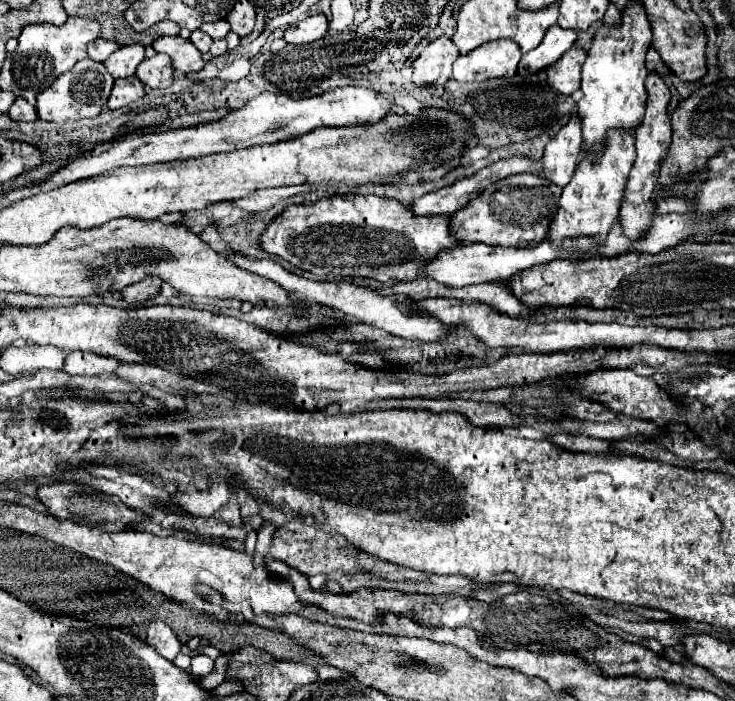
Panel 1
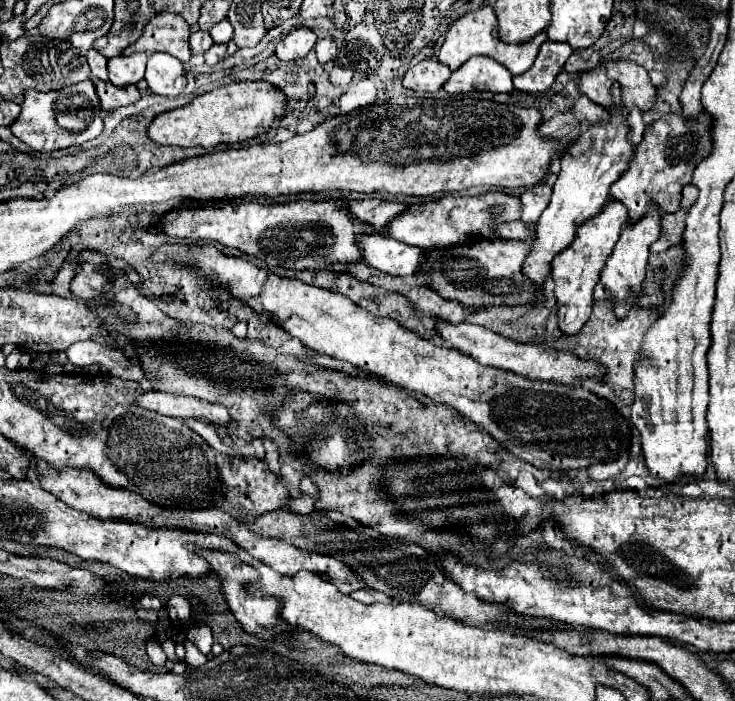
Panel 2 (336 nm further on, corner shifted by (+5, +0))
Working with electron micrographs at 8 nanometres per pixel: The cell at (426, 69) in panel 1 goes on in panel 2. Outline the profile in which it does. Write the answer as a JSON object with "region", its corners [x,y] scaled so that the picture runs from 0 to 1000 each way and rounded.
{"region":[[[577,84],[566,96],[561,96],[550,107],[550,124],[561,130],[582,130],[590,133],[596,130],[610,113],[612,113],[612,98],[596,87]]]}

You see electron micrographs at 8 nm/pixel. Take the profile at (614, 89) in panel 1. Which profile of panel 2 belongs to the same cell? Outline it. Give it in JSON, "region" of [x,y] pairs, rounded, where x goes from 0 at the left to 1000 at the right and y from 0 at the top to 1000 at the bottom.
{"region":[[[833,124],[835,153],[827,153],[830,170],[824,175],[816,175],[811,181],[803,181],[795,193],[789,193],[770,215],[770,224],[765,224],[765,244],[756,255],[756,264],[751,270],[748,292],[740,298],[735,312],[729,315],[729,335],[721,355],[721,364],[716,367],[710,378],[710,389],[732,409],[737,412],[743,398],[748,395],[748,378],[751,369],[776,352],[776,347],[784,338],[784,327],[797,318],[797,312],[805,312],[814,307],[827,287],[830,264],[846,250],[846,244],[854,238],[854,230],[863,218],[860,204],[854,201],[854,181],[852,181],[852,158],[844,147],[844,124]]]}

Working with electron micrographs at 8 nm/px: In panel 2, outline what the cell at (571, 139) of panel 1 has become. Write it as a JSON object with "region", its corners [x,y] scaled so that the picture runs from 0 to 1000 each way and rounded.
{"region":[[[735,261],[735,264],[727,264],[724,270],[716,270],[707,281],[707,287],[710,287],[707,315],[716,321],[727,321],[732,315],[732,310],[737,307],[737,301],[746,295],[748,278],[751,278],[751,270],[743,261]]]}

